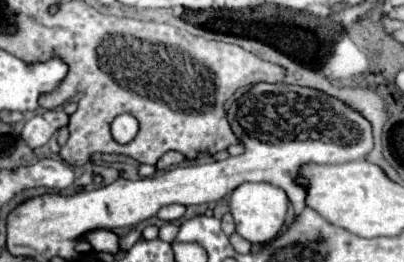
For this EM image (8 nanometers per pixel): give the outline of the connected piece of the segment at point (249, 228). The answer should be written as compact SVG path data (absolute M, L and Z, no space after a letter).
M243 182L231 192L229 198L229 210L235 218L237 234L241 234L251 244L265 244L277 236L277 232L285 222L287 206L289 206L287 194L279 186L267 182Z

